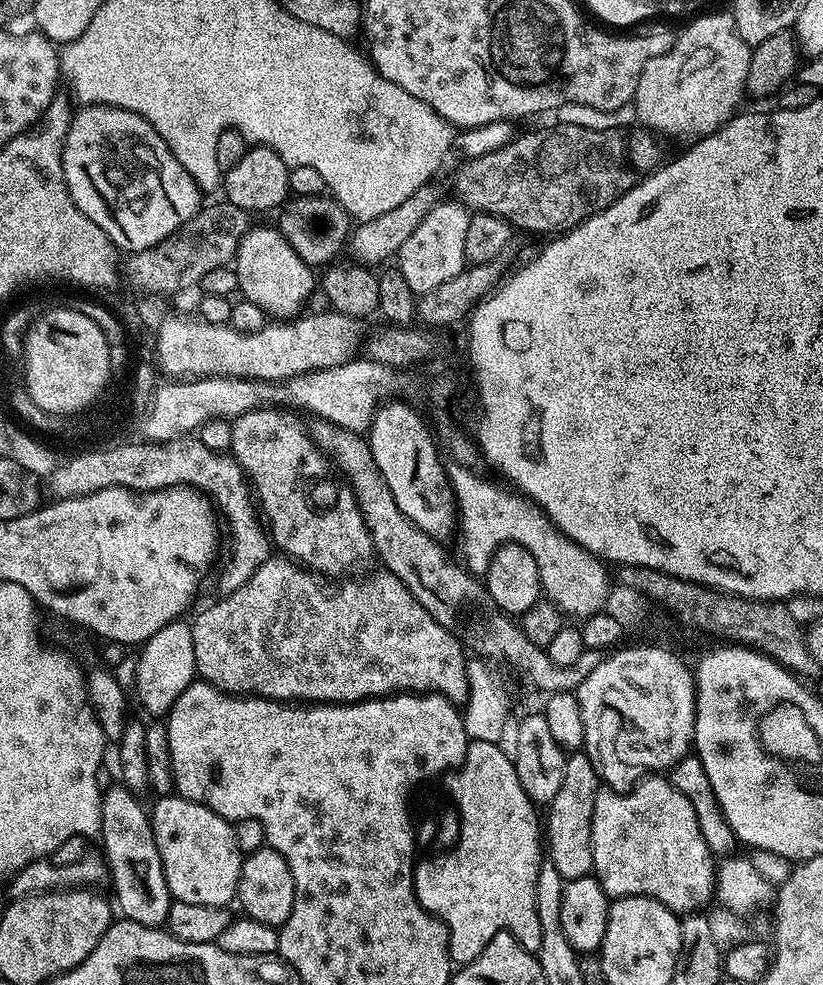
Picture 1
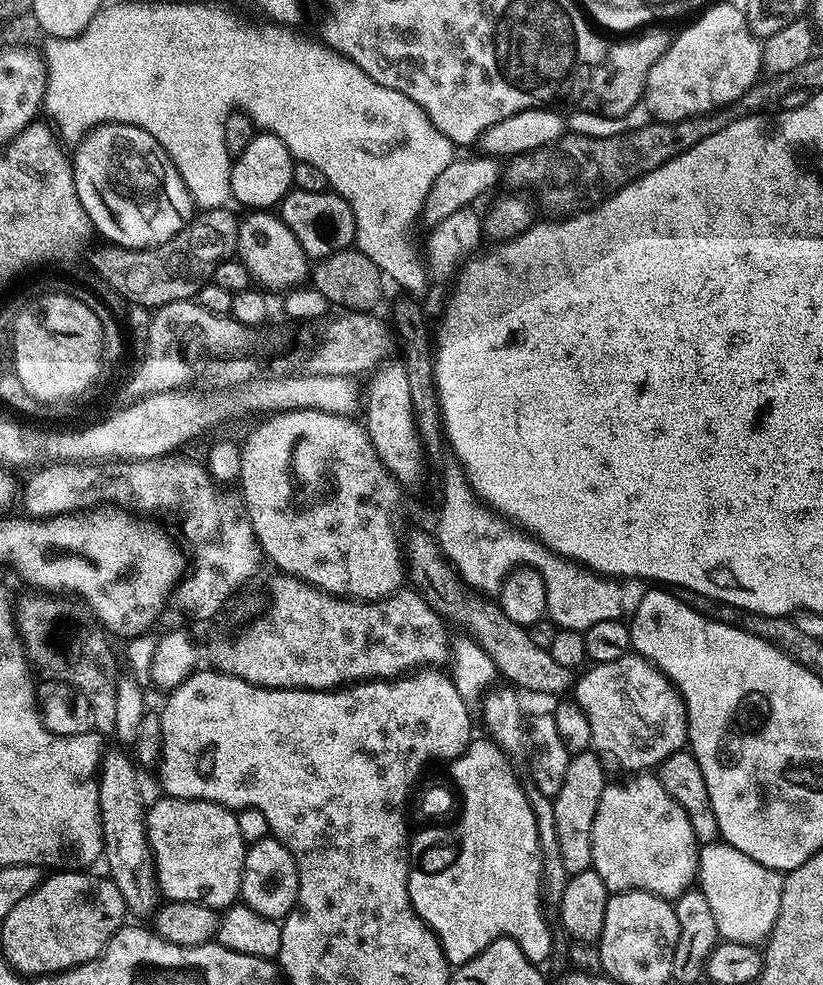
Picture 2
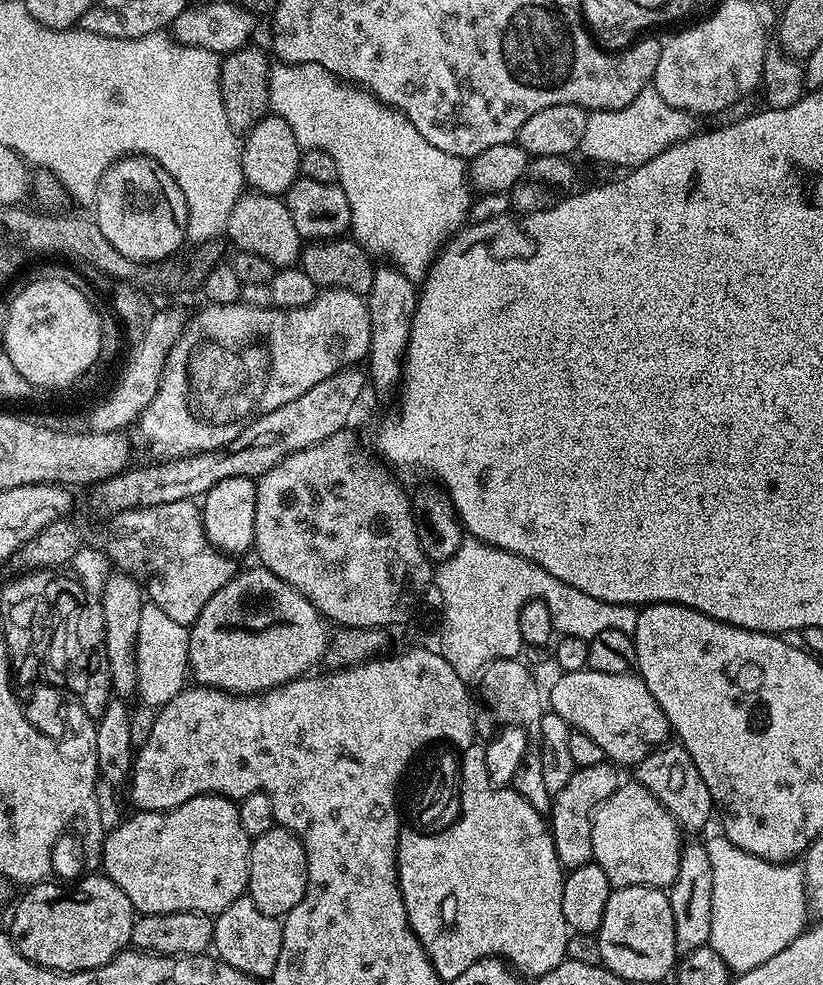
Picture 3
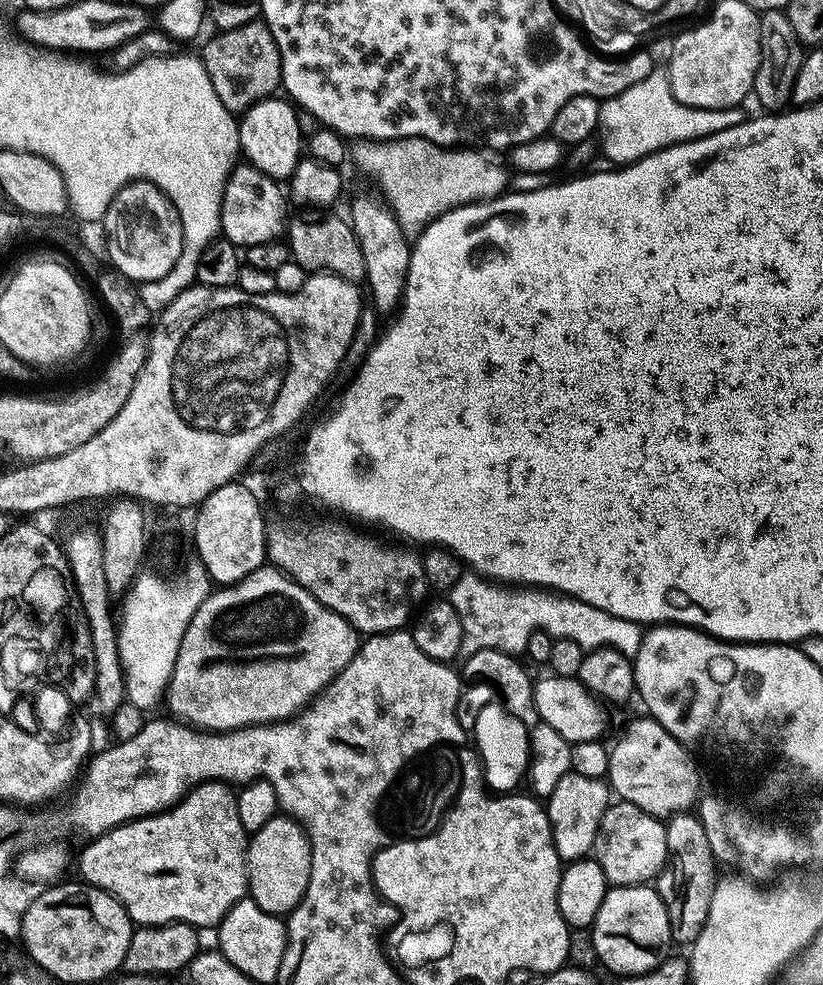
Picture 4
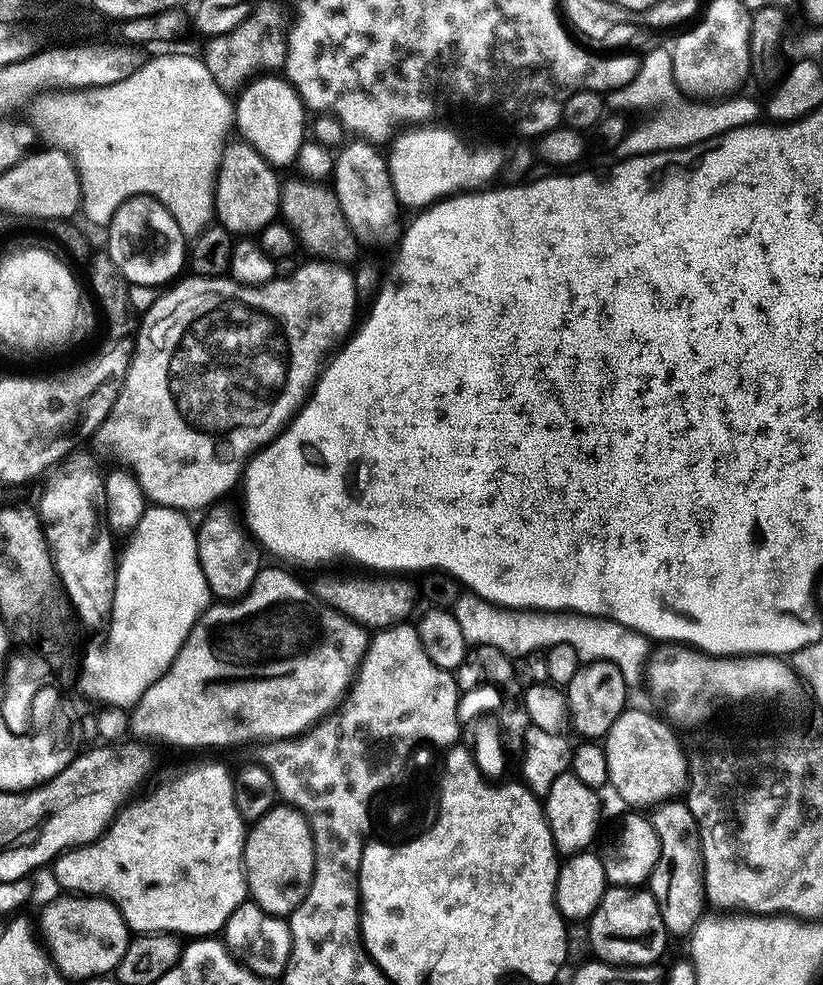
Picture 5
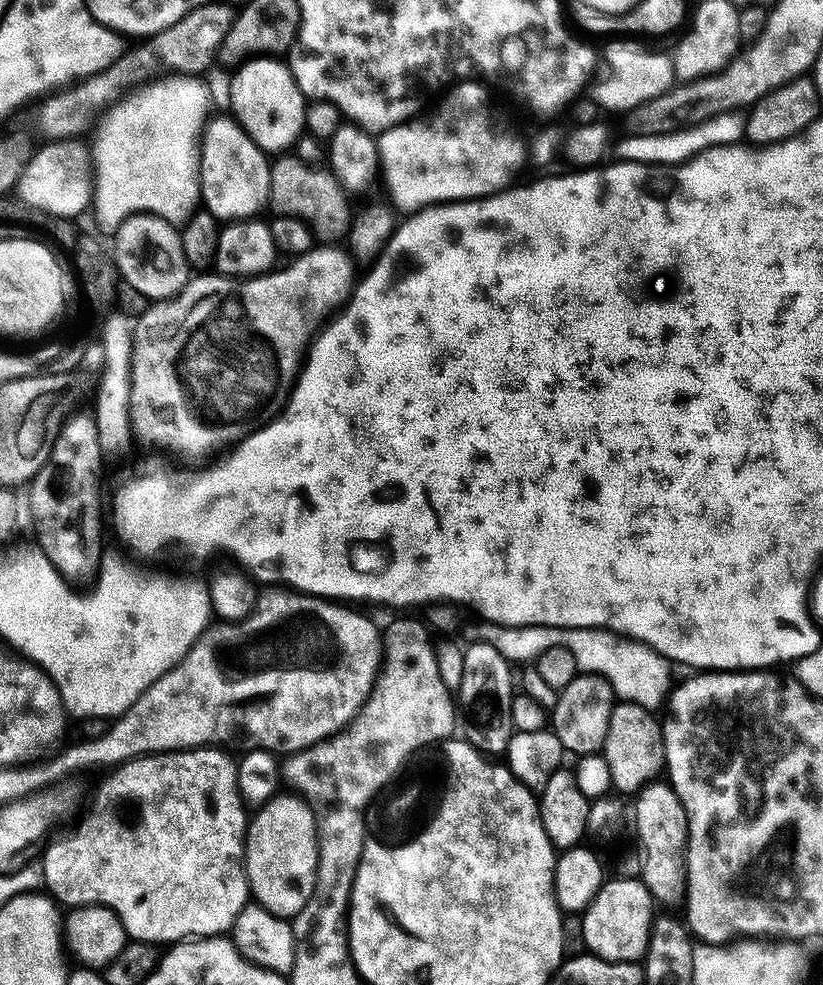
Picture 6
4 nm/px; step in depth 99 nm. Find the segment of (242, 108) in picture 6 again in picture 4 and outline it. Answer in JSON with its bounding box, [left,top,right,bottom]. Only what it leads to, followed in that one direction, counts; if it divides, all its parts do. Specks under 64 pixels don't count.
[239,99,302,182]

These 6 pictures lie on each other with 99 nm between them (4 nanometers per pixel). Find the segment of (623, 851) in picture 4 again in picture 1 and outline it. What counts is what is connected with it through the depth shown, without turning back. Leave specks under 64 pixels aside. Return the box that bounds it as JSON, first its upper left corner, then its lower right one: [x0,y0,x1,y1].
[592,774,718,914]

